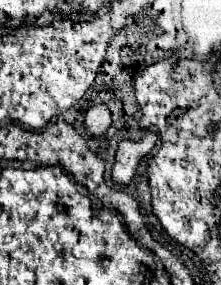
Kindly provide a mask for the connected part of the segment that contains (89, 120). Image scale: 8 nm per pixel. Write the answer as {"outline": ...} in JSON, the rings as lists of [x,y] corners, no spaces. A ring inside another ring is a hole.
{"outline":[[[93,104],[85,114],[85,126],[93,136],[105,134],[105,130],[111,126],[111,112],[107,104]]]}

